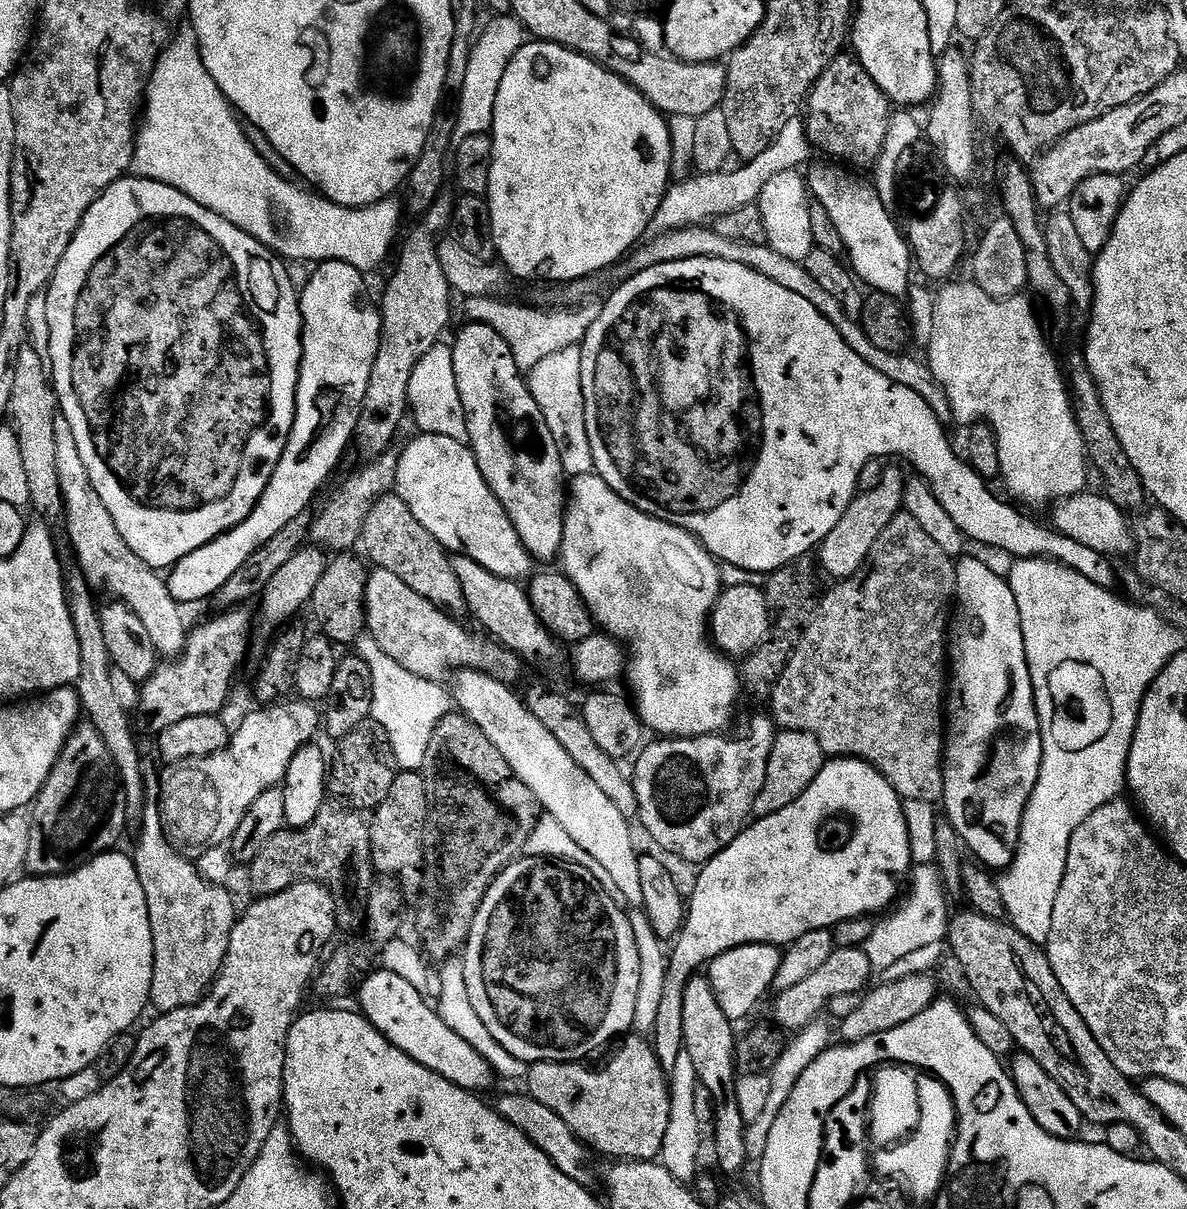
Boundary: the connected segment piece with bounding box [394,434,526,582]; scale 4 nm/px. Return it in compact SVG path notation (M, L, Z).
M437 434L416 436L400 452L396 460L395 495L408 508L418 527L423 528L441 548L461 548L463 555L482 566L499 580L520 582L524 574L518 570L518 556L525 553L524 543L518 538L512 523L509 522L504 508L498 502L490 486L484 481L484 475L478 470L471 451L461 441Z

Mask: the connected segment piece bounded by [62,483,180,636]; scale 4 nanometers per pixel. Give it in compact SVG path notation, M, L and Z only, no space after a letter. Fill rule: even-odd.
M83 483L72 484L63 489L64 504L68 507L68 528L72 531L72 544L80 564L92 576L113 584L120 592L132 592L126 598L134 609L134 616L144 623L144 628L152 636L172 632L180 624L180 612L176 600L171 596L169 585L158 582L151 567L145 566L124 544L116 533L114 522L107 508L103 507L95 495Z

